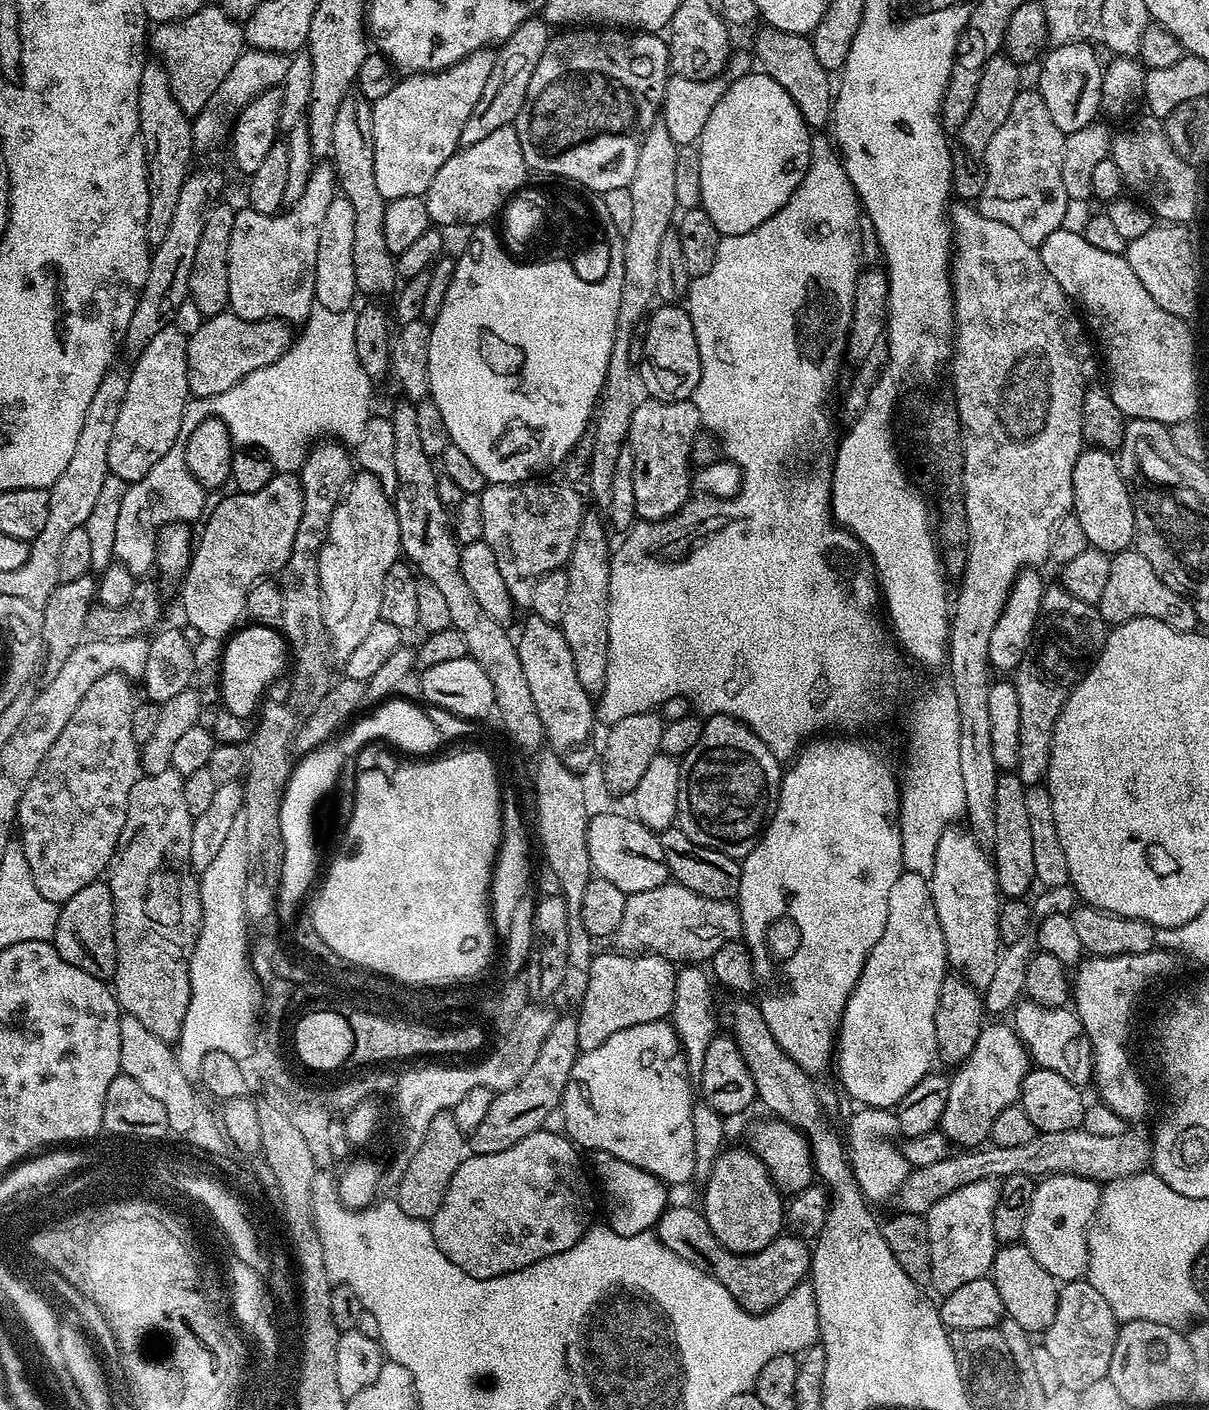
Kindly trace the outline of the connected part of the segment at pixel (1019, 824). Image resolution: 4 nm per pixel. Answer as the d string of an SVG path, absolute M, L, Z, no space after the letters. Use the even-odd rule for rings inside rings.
M1008 770L998 778L994 798L994 842L990 849L992 863L996 865L996 885L1004 898L1024 898L1036 884L1034 874L1034 846L1030 842L1030 821L1026 818L1026 785Z

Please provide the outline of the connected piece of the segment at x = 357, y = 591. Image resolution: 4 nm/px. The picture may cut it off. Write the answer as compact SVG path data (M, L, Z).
M360 470L353 475L349 485L344 489L339 504L332 512L328 539L320 549L318 571L320 574L320 594L324 614L324 630L330 641L330 652L337 661L342 662L366 638L370 626L380 619L382 606L382 578L386 578L386 570L394 566L400 559L400 531L396 517L396 505L384 492L376 478L369 472Z

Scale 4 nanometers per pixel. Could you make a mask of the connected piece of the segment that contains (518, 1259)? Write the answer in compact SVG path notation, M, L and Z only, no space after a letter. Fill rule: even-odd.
M548 1131L530 1134L522 1138L522 1142L510 1146L510 1150L498 1150L498 1154L469 1155L462 1166L454 1170L446 1198L442 1198L442 1206L438 1206L430 1223L438 1250L442 1250L458 1270L479 1280L505 1276L534 1262L542 1262L542 1258L570 1250L570 1246L574 1246L574 1242L581 1240L593 1227L593 1181L590 1176L588 1181L584 1173L581 1153L567 1135Z

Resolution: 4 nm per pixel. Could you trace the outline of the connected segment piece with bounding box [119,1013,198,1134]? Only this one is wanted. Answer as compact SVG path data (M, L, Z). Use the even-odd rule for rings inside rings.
M123 1013L119 1020L119 1064L123 1075L132 1078L146 1094L162 1102L171 1133L186 1134L193 1130L198 1118L198 1104L191 1079L181 1070L173 1047L155 1037L138 1018L128 1013Z

